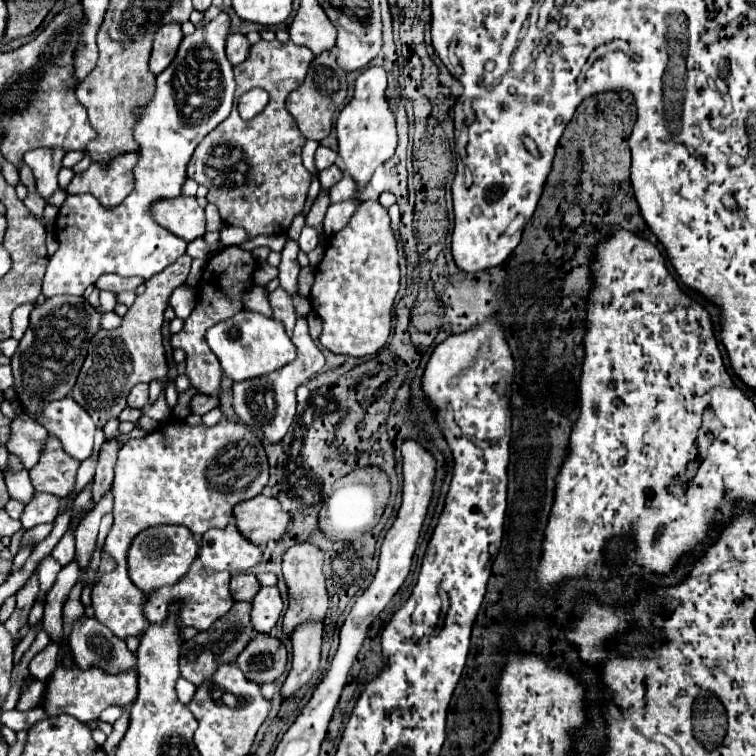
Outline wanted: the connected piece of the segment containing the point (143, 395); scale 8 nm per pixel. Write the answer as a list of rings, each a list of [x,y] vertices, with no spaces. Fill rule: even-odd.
[[[136,384],[136,388],[128,394],[130,408],[144,408],[148,404],[148,384]]]

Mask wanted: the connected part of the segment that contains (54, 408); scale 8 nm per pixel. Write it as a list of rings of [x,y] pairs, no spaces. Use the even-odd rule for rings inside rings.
[[[72,396],[46,402],[42,412],[36,414],[36,422],[40,422],[48,434],[60,438],[72,458],[86,460],[92,454],[96,424]]]

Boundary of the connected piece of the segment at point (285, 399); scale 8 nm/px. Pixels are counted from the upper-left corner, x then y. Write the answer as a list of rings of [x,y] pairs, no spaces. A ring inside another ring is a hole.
[[[298,318],[292,342],[296,344],[296,358],[288,362],[288,366],[282,366],[280,370],[266,374],[264,378],[250,378],[248,382],[234,382],[232,386],[236,414],[246,426],[260,428],[268,442],[280,442],[284,438],[296,416],[296,388],[318,374],[324,366],[324,356],[310,338],[308,322],[304,318]]]

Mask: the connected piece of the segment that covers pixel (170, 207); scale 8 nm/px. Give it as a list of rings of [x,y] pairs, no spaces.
[[[178,196],[174,200],[160,200],[152,206],[152,216],[160,226],[186,242],[206,236],[204,208],[198,206],[196,198]]]

